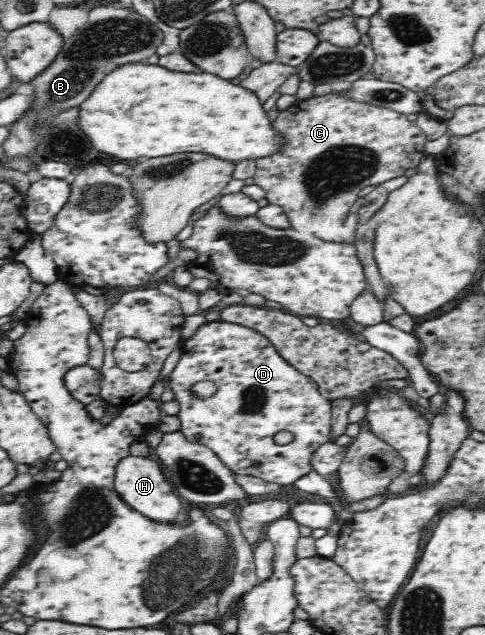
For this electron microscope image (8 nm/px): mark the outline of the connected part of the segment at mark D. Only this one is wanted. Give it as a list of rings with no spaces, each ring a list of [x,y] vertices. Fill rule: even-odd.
[[[224,321],[204,323],[185,342],[180,360],[168,375],[175,398],[180,402],[177,415],[182,433],[190,441],[210,448],[234,473],[255,476],[274,484],[292,485],[313,470],[310,457],[314,450],[332,441],[331,404],[322,396],[318,383],[290,365],[264,334],[246,325]],[[198,382],[216,384],[216,392],[204,398],[197,396],[192,388]],[[282,430],[292,432],[294,439],[286,445],[277,445],[274,436]],[[252,462],[260,462],[262,466],[254,469]]]

